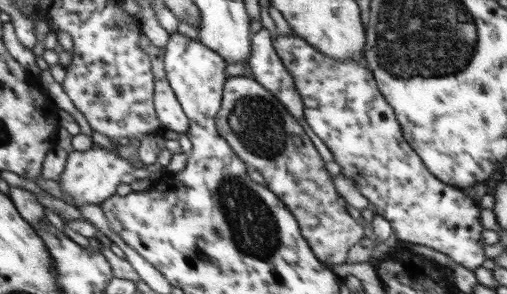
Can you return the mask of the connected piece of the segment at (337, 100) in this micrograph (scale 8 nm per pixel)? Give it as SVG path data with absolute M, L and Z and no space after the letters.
M296 34L288 37L278 35L273 45L284 68L294 77L311 129L331 150L335 162L341 166L341 173L348 180L352 180L360 194L376 206L376 214L390 222L398 239L414 246L429 246L470 271L475 272L481 268L488 259L484 255L485 244L480 239L481 232L485 229L480 222L480 206L470 197L465 197L462 189L441 181L426 168L422 159L403 137L395 112L377 87L372 71L365 64L352 60L336 62Z

